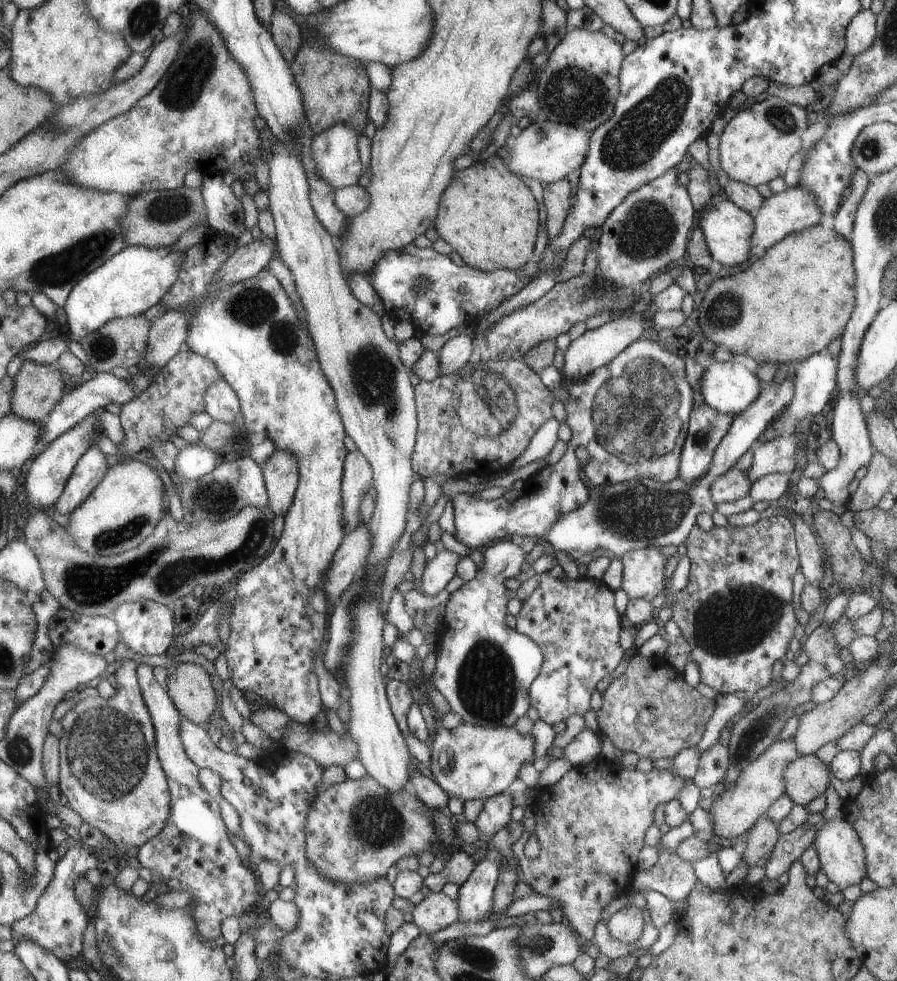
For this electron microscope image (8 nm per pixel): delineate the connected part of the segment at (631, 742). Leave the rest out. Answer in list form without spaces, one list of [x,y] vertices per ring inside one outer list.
[[[631,656],[625,672],[610,683],[602,696],[603,703],[597,715],[602,736],[610,739],[622,752],[636,752],[639,758],[649,758],[652,762],[658,758],[674,758],[682,749],[697,745],[716,708],[715,699],[704,698],[696,687],[686,682],[684,671],[678,671],[660,656]]]

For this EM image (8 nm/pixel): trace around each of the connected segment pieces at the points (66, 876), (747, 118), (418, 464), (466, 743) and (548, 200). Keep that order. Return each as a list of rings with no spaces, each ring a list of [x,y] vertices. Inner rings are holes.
[[[78,844],[70,848],[66,854],[59,855],[55,879],[40,899],[36,912],[13,924],[15,938],[28,937],[35,940],[44,948],[54,951],[66,964],[71,959],[80,957],[84,950],[84,936],[90,926],[92,913],[88,912],[78,898],[77,882],[80,878],[86,877],[88,870],[92,868],[102,871],[101,862],[97,854],[95,852],[91,854],[89,847],[84,844]]]
[[[768,97],[750,108],[729,114],[719,146],[721,167],[730,179],[753,187],[783,176],[790,160],[802,148],[802,132],[808,128],[804,107],[782,98]]]
[[[473,351],[471,356],[476,354],[478,361],[468,362],[459,371],[446,377],[420,381],[415,387],[419,424],[411,465],[417,477],[423,479],[430,475],[463,477],[478,474],[488,478],[504,473],[528,448],[536,431],[553,417],[552,404],[557,399],[552,395],[553,390],[544,385],[544,376],[539,376],[523,360],[487,361],[482,357],[481,351]]]
[[[441,722],[438,728],[431,754],[430,770],[436,781],[448,794],[466,800],[489,799],[502,793],[518,776],[524,762],[534,762],[534,737],[520,734],[512,727],[486,728],[480,725],[461,723],[454,729],[446,729]]]
[[[564,177],[543,187],[547,218],[545,222],[549,242],[560,234],[572,206],[572,186]]]

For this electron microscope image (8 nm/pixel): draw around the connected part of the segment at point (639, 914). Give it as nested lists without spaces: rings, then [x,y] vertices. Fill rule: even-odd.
[[[635,905],[618,909],[606,922],[612,938],[621,943],[632,944],[642,936],[646,910]]]

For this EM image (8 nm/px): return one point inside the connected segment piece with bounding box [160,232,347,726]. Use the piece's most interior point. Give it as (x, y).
(250, 330)

